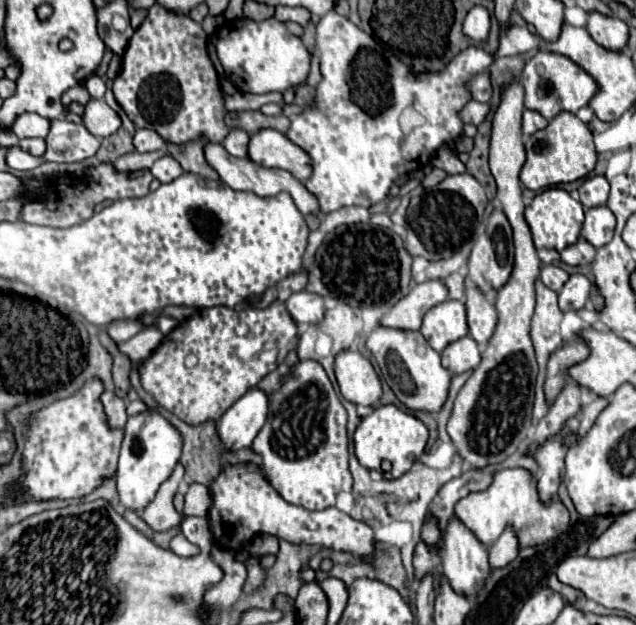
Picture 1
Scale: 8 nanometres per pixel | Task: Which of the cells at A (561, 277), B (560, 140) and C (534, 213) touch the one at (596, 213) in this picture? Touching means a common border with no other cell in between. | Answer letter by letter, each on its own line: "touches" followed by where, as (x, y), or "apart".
A: apart
B: apart
C: touches (582, 222)

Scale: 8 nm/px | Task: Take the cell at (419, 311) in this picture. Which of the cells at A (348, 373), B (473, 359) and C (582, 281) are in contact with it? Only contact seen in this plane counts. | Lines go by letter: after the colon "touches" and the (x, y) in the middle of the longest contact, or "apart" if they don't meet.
A: apart
B: apart
C: apart

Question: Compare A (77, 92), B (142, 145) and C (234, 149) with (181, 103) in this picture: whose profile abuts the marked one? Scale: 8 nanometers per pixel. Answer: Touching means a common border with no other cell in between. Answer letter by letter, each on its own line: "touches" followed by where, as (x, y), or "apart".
A: apart
B: touches (155, 132)
C: touches (225, 135)

